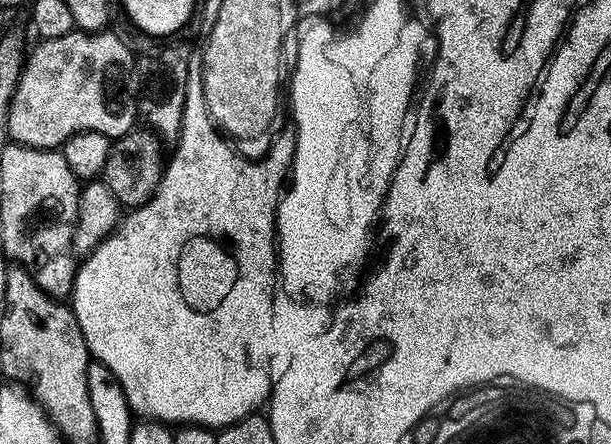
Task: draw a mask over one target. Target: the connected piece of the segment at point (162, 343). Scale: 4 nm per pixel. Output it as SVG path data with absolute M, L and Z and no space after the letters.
M191 53L182 130L178 133L177 143L173 147L174 155L171 158L169 155L165 163L162 179L156 192L142 206L133 207L119 221L118 228L113 230L91 254L85 255L84 261L79 265L78 274L74 278L72 309L84 332L84 340L88 344L91 355L108 368L112 368L112 376L120 380L120 388L124 388L124 396L128 396L131 411L139 419L167 424L178 422L177 424L221 428L231 426L233 422L238 422L255 413L262 406L260 395L266 394L266 377L261 371L266 363L263 346L268 332L267 306L271 289L269 270L272 268L272 220L278 218L278 212L274 209L274 194L277 186L282 182L285 183L291 173L294 164L295 131L290 129L282 130L278 135L275 133L268 152L262 158L246 158L243 154L239 154L237 149L219 133L214 121L210 119L206 101L202 95L202 85L199 82L202 66L202 54Z

